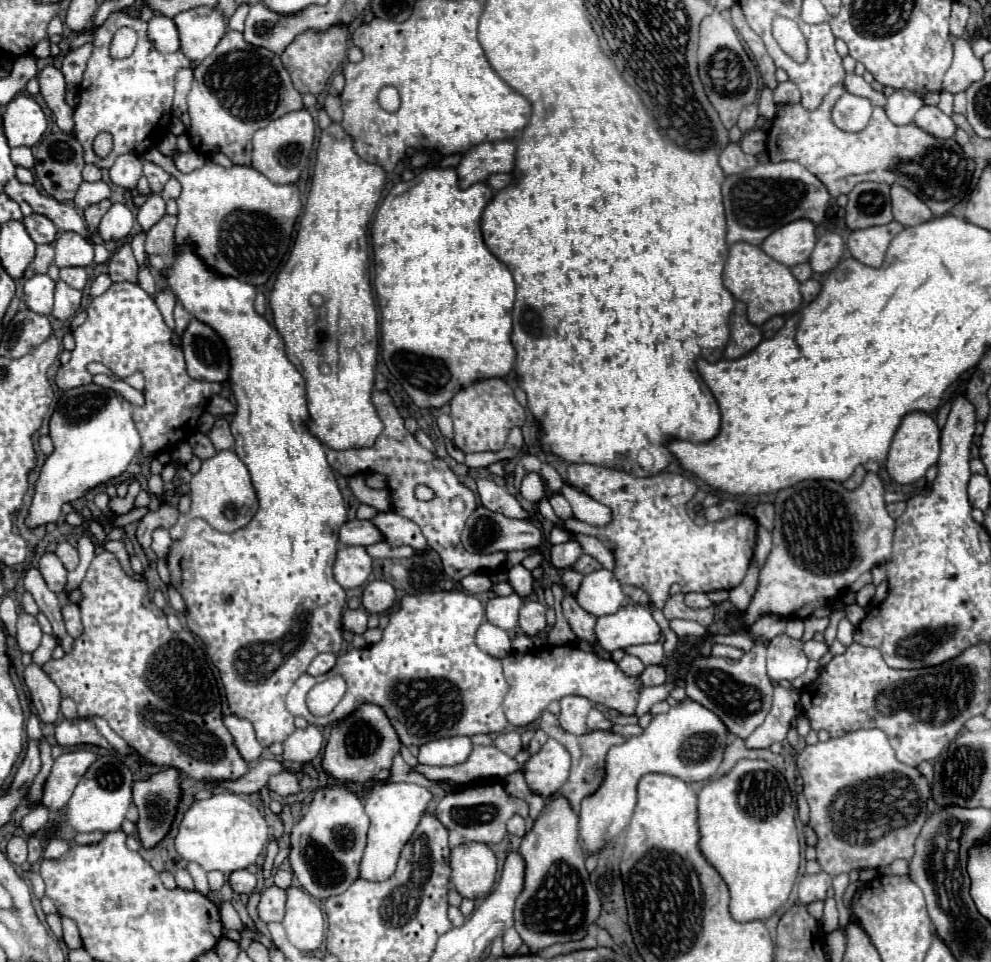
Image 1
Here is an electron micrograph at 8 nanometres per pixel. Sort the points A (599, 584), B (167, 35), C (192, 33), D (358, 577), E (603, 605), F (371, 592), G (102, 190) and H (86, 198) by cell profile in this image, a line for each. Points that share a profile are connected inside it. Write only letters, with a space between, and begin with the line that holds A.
A E
B
C
D
F
G H

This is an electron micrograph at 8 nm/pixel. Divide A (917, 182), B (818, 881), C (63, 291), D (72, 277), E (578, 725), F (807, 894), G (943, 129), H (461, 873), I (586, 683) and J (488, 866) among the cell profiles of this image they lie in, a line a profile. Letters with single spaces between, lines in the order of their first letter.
A
B F
C
D
E
G
H J
I

